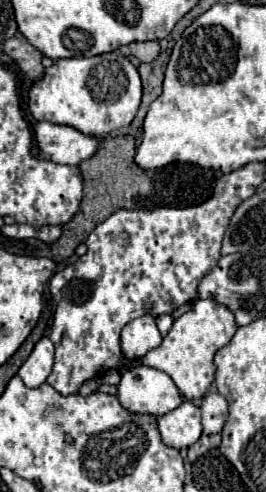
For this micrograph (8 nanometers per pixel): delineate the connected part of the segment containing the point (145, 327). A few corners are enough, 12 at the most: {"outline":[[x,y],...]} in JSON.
{"outline":[[150,314],[126,324],[120,336],[130,360],[158,348],[162,334]]}

